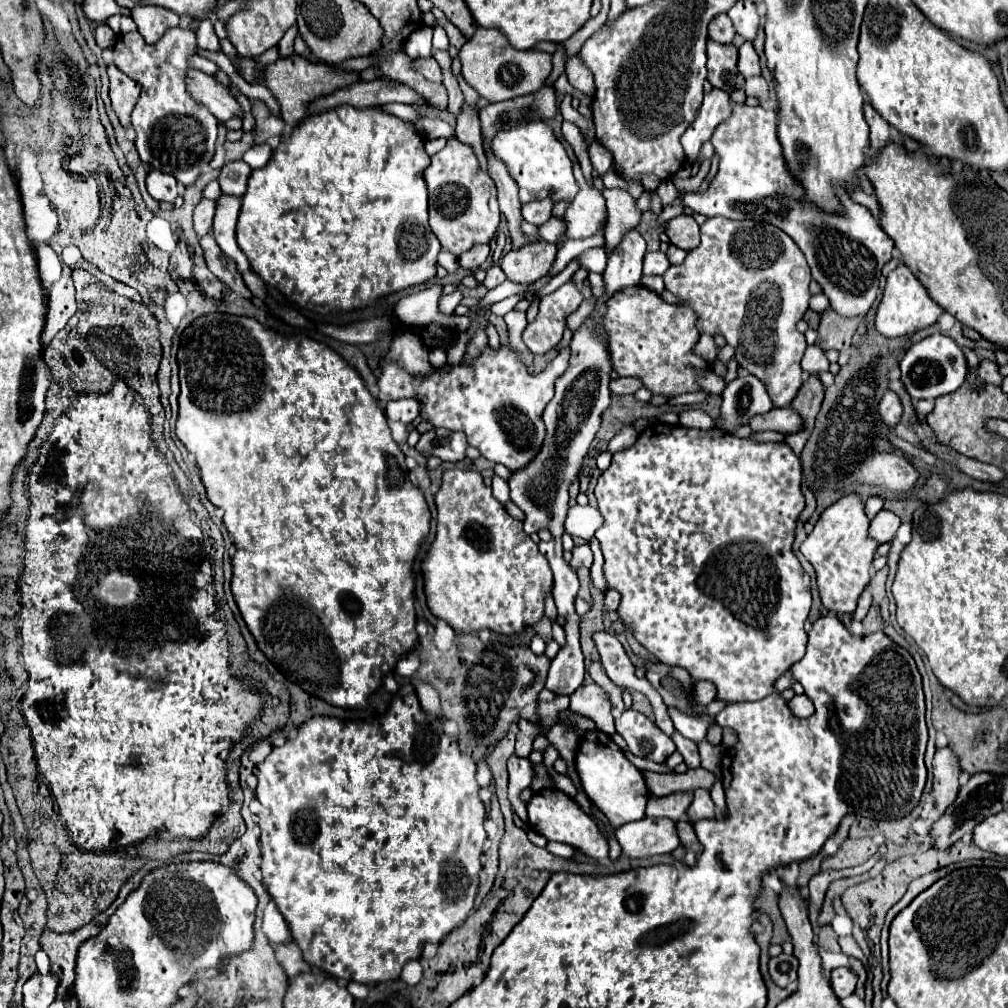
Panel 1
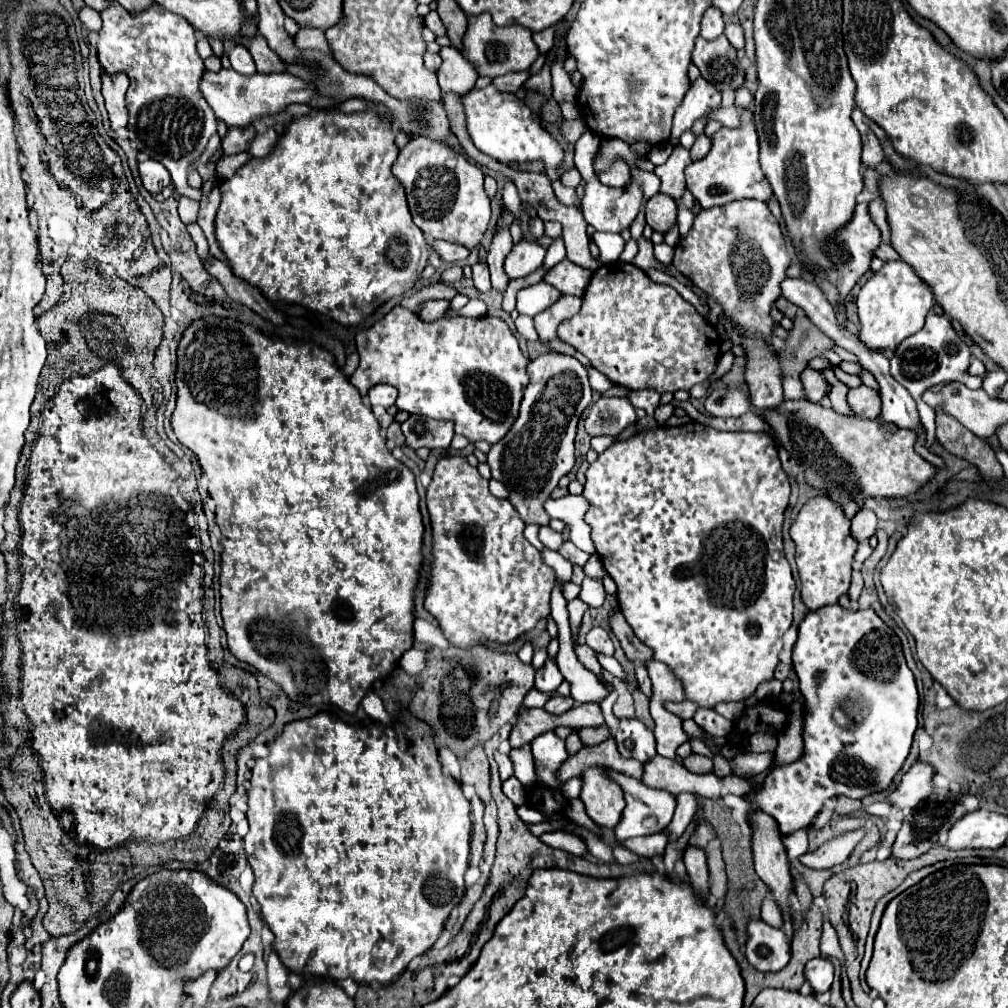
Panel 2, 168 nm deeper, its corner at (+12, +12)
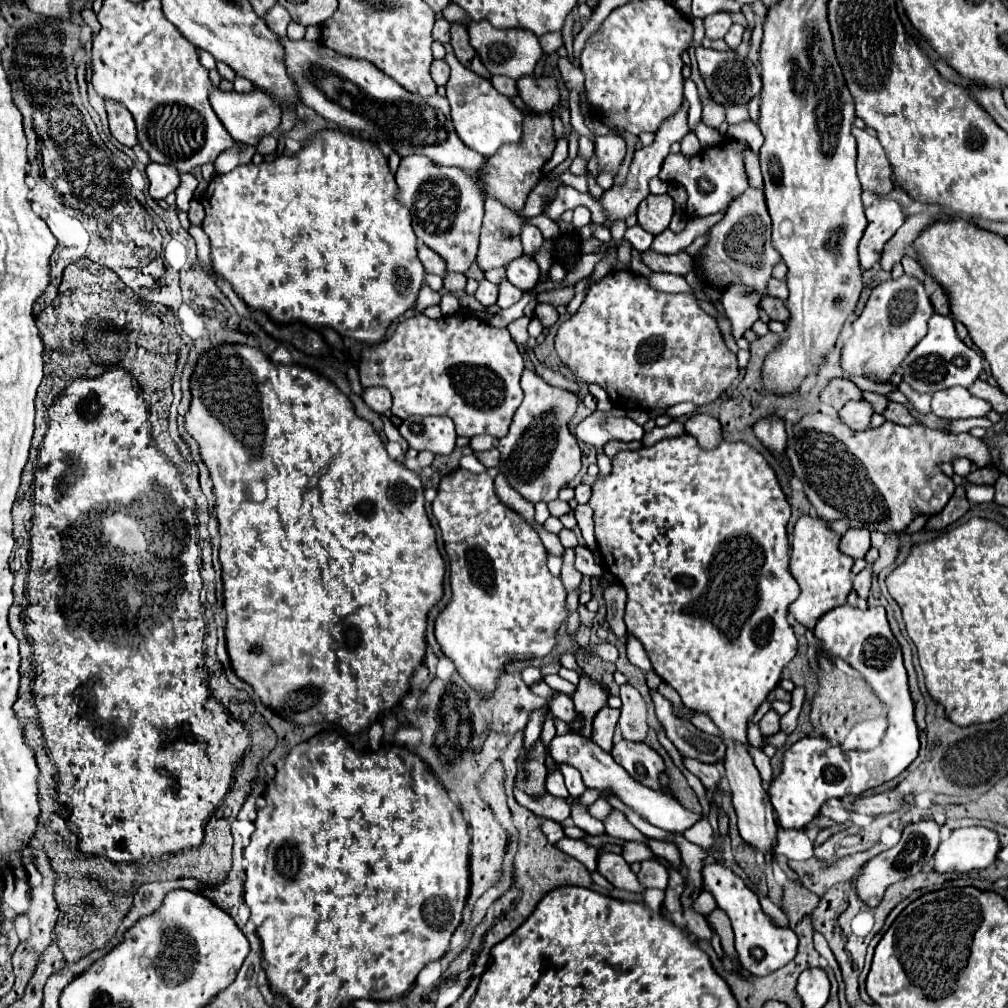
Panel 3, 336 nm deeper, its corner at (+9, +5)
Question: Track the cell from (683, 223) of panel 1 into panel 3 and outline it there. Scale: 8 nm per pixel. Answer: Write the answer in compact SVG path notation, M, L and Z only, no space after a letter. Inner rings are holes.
M651 194L651 196L647 196L647 200L643 200L643 204L639 204L637 220L643 230L657 236L669 228L673 212L675 212L675 206L673 206L673 198L669 194L663 194L663 196Z

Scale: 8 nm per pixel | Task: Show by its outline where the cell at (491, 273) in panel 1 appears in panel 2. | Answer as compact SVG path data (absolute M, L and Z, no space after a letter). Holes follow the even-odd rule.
M486 263L472 265L472 279L474 279L474 287L480 293L490 291L490 271L488 271L488 265Z

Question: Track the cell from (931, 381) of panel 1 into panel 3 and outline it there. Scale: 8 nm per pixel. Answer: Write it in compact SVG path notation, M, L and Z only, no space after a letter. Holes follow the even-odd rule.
M935 314L929 320L927 336L911 350L911 354L901 364L901 376L903 382L907 382L915 392L921 394L933 394L937 390L947 390L953 386L969 388L983 370L981 362L983 358L959 340L953 320L949 316Z

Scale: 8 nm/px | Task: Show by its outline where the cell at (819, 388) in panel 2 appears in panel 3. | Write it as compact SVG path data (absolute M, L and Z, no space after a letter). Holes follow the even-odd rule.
M833 378L821 390L819 400L827 406L833 406L835 410L841 410L849 400L861 400L861 390L847 378Z

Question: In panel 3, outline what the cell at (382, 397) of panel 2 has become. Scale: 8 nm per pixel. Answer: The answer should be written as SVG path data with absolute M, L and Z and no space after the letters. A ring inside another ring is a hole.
M367 388L363 390L363 400L377 414L385 414L391 408L393 398L391 392L387 392L387 388Z

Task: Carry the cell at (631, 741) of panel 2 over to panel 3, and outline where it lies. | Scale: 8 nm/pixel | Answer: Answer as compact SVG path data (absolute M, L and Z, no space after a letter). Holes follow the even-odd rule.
M621 740L613 746L611 756L619 766L623 766L637 782L657 788L659 786L659 774L665 770L663 758L645 742L631 742L631 740Z

